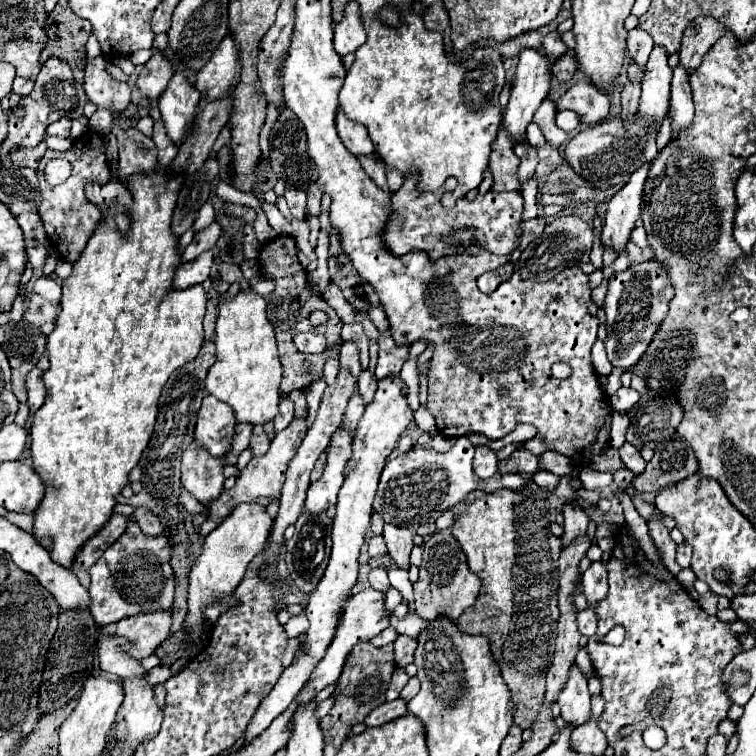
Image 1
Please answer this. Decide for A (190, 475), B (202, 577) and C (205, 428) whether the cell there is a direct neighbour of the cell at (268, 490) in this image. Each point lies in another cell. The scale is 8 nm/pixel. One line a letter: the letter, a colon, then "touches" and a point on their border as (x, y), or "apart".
A: touches (217, 497)
B: touches (238, 505)
C: apart

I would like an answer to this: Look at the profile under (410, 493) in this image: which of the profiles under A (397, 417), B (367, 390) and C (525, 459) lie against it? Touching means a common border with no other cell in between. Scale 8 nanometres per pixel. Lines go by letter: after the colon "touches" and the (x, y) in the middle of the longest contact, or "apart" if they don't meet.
A: touches (377, 485)
B: apart
C: touches (506, 472)

